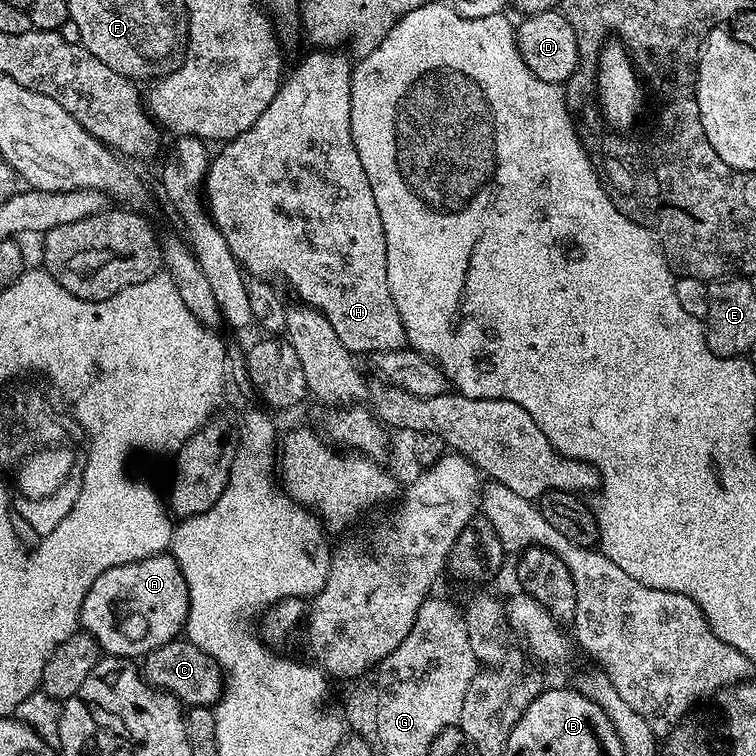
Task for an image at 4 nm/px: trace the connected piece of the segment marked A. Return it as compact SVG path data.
M165 554L142 558L138 562L126 562L98 574L82 602L78 624L89 636L96 639L101 653L108 656L143 658L147 652L158 650L158 646L166 646L166 642L177 639L183 633L187 617L188 591L182 578L182 570L171 554Z

